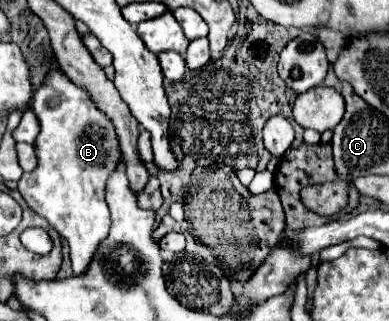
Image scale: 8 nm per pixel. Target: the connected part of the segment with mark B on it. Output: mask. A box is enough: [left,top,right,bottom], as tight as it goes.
[18,71,120,273]

